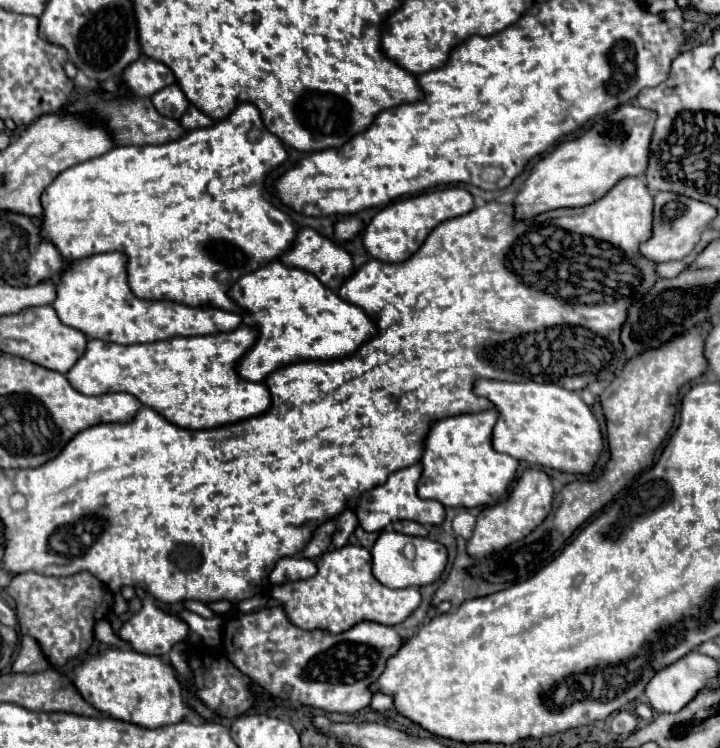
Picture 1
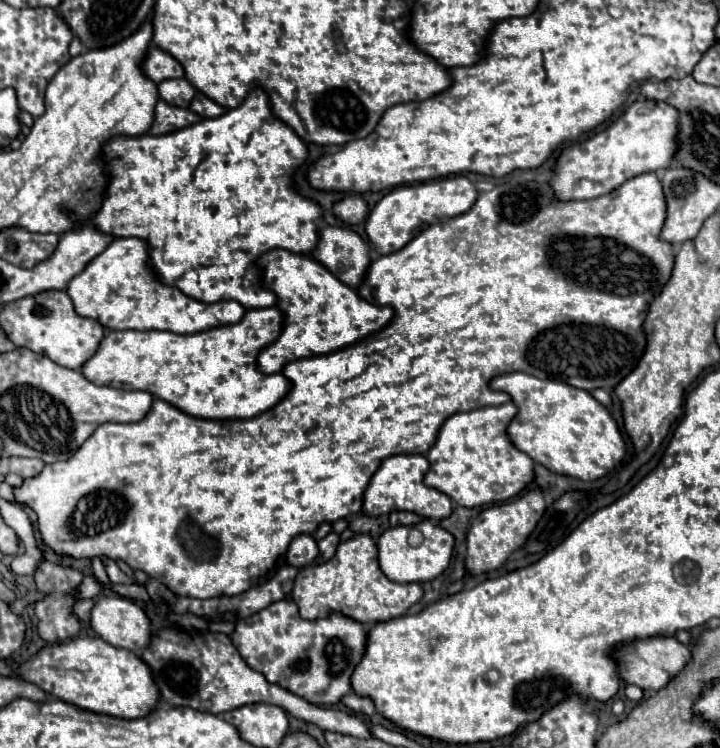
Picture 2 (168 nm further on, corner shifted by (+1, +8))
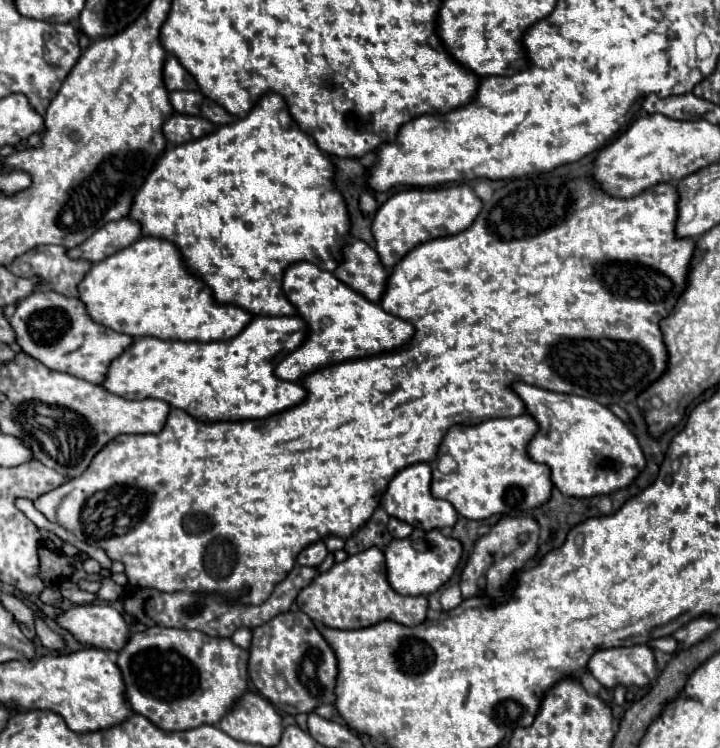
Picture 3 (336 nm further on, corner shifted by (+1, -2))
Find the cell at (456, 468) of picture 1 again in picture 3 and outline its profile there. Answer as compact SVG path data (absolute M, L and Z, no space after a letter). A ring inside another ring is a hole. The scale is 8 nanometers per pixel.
M529 413L487 419L471 427L455 425L445 435L439 455L449 453L457 461L457 471L443 475L433 461L433 495L449 501L459 515L475 521L491 515L519 515L547 503L553 489L551 471L547 465L535 463L527 453L527 445L537 431L539 425Z

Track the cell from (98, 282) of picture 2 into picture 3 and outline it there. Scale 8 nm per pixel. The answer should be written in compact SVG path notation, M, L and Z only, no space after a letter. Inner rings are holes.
M141 237L127 249L121 249L107 257L105 261L95 263L85 279L79 285L79 299L85 303L91 319L101 323L117 333L125 333L131 337L157 337L157 339L179 339L179 341L221 341L239 335L253 315L237 305L217 303L211 287L195 277L175 243L159 237Z

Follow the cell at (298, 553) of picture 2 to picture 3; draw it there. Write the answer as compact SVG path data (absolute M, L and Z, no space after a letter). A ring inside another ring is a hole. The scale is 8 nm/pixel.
M317 541L317 543L309 545L309 547L305 547L305 549L297 555L297 563L299 563L299 565L307 565L307 567L315 567L315 565L319 565L319 563L325 561L327 553L329 553L329 551L327 551L325 543L323 543L323 541Z

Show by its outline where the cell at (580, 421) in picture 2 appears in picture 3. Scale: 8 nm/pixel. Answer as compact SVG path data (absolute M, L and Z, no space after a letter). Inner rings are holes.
M515 383L513 389L527 405L527 413L539 423L539 431L529 443L529 455L551 467L553 485L563 495L581 499L609 495L629 487L645 469L647 461L637 437L609 407L587 397L553 393L527 383Z

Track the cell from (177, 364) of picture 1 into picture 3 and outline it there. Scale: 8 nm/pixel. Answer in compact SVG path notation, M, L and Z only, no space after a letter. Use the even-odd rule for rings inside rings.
M299 315L291 317L255 317L237 337L227 341L163 341L157 337L139 337L117 357L107 373L103 387L125 399L163 399L171 407L183 409L197 419L265 419L279 411L295 407L307 397L307 389L275 377L275 367L295 351L307 337L307 323Z

